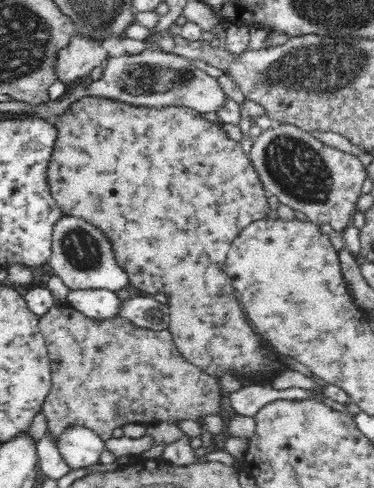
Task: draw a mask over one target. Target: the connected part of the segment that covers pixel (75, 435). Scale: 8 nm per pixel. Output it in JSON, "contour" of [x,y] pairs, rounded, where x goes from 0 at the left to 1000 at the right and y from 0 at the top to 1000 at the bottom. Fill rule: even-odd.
{"contour":[[[217,867],[166,875],[166,883],[144,893],[144,910],[166,939],[203,959],[257,951],[286,918],[283,900]]]}

